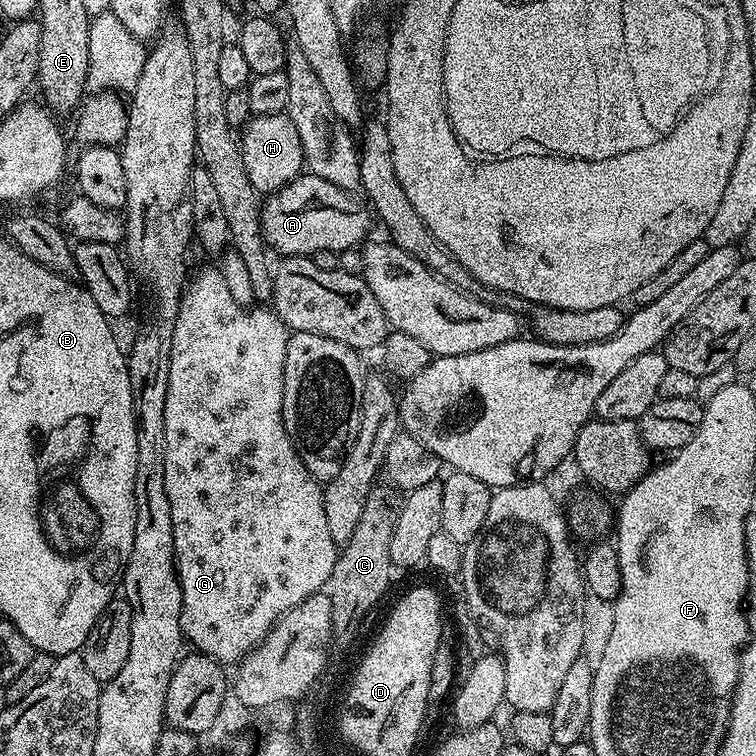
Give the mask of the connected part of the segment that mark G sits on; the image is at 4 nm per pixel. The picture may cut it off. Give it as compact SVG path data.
M212 266L212 268L208 268L208 269L206 269L206 270L205 270L205 272L200 272L200 273L198 273L198 274L197 274L197 276L196 276L196 277L194 277L194 278L193 278L193 280L192 280L192 277L191 277L191 279L189 279L189 280L188 280L188 281L187 281L187 284L186 284L186 287L185 287L185 288L184 288L184 289L183 289L183 295L182 295L182 296L181 296L181 298L180 298L180 308L179 308L179 309L178 309L178 310L177 310L177 316L176 316L176 320L175 320L175 324L174 324L174 326L173 326L173 328L172 328L172 349L171 349L171 350L170 350L170 386L166 386L166 410L165 410L165 411L164 411L164 425L165 425L165 426L166 426L166 462L165 462L165 463L164 463L164 465L165 465L165 466L166 466L166 498L170 498L170 522L174 522L174 554L175 554L175 555L176 555L176 577L178 577L178 578L179 578L179 580L180 580L180 589L181 589L181 590L182 590L182 610L181 610L181 611L180 611L180 630L181 630L181 633L182 633L182 635L183 635L183 637L184 637L184 639L185 639L185 641L187 641L187 643L188 643L188 644L189 644L189 645L191 645L191 644L193 644L193 646L194 646L194 647L196 647L196 648L193 648L193 649L195 649L195 651L196 651L196 652L197 652L197 653L199 653L199 655L201 655L201 656L209 656L209 657L210 657L210 658L214 658L214 659L215 659L215 660L217 660L217 662L218 662L218 663L220 663L220 664L222 664L222 665L225 665L225 666L236 666L236 665L239 665L239 663L240 663L240 661L241 661L241 660L243 660L243 659L244 659L244 657L245 657L245 656L248 656L248 655L249 655L249 654L251 654L251 652L252 652L252 651L253 651L253 650L254 650L254 649L256 649L256 647L258 647L258 646L259 646L259 644L260 644L260 643L261 643L261 642L263 642L263 640L264 640L264 639L266 639L266 638L267 638L267 636L268 636L268 632L269 632L269 631L270 631L270 629L272 629L272 627L274 627L274 625L275 625L275 624L276 624L276 623L277 623L277 622L278 622L278 621L279 621L279 620L281 620L281 618L283 618L283 616L285 616L285 614L287 614L287 612L289 612L289 610L291 610L291 609L292 609L292 608L293 608L293 607L294 607L294 606L298 606L298 605L299 605L299 604L301 604L301 603L302 603L302 602L303 602L303 601L304 601L304 600L305 600L305 599L306 599L306 598L310 598L310 597L311 597L311 596L313 596L313 594L315 594L315 592L318 592L318 591L321 591L321 589L323 589L323 588L324 588L324 587L325 587L325 585L327 585L327 582L328 582L328 579L329 579L329 578L330 578L330 574L331 574L331 571L332 571L332 570L334 570L334 564L335 564L335 562L336 562L336 557L337 557L337 555L338 555L338 545L337 545L337 544L336 544L336 543L335 543L335 542L334 542L334 538L330 538L330 529L329 529L329 528L328 528L328 525L327 525L327 523L326 523L326 506L325 506L325 505L324 505L324 490L323 490L323 487L322 487L322 484L321 484L321 481L319 481L319 480L317 480L317 479L316 479L316 477L315 477L315 476L312 476L312 475L311 475L311 474L310 474L310 470L306 470L306 466L305 466L305 465L304 465L304 463L303 463L303 462L302 462L302 458L301 458L301 457L300 457L300 455L298 455L298 453L296 453L296 451L295 451L295 450L294 450L294 446L293 446L293 445L292 445L292 439L291 439L291 438L289 438L289 437L288 437L288 435L287 435L287 434L286 434L286 426L285 426L285 425L284 425L284 419L283 419L283 418L282 418L282 390L283 390L283 389L284 389L284 367L285 367L285 366L286 366L286 346L287 346L287 345L288 345L288 337L289 337L289 335L290 335L290 330L289 330L289 329L288 329L288 327L286 327L286 326L285 326L285 324L284 324L284 323L283 323L283 322L281 322L281 321L280 321L280 315L278 315L278 314L277 314L277 312L275 312L275 310L273 310L273 309L272 309L272 308L271 308L271 307L268 307L268 306L252 306L252 307L249 307L249 308L247 308L247 307L245 307L245 305L242 305L242 304L239 304L239 303L238 303L238 302L234 302L234 297L232 297L232 296L231 296L231 295L230 295L230 289L229 289L229 288L227 288L227 287L226 287L226 282L225 282L225 280L224 280L224 279L222 279L222 274L221 274L221 273L220 273L220 269L219 269L219 267L216 267L216 266Z

